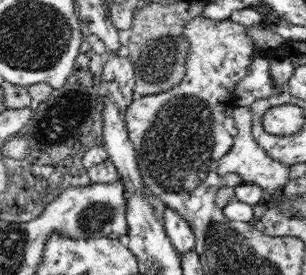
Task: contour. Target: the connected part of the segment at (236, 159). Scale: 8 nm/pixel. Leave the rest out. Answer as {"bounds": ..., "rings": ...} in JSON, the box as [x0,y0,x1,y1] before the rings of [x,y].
{"bounds":[217,106,290,193],"rings":[[[235,106],[231,116],[236,120],[238,133],[233,136],[232,147],[218,160],[217,174],[223,176],[238,173],[243,183],[251,181],[263,189],[264,193],[283,188],[290,180],[289,165],[270,157],[266,150],[258,145],[251,130],[252,112],[247,107]]]}

